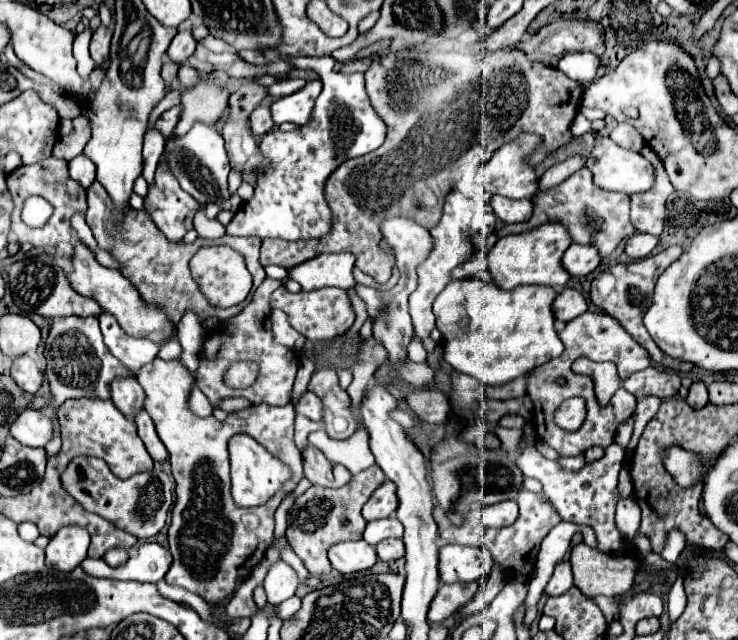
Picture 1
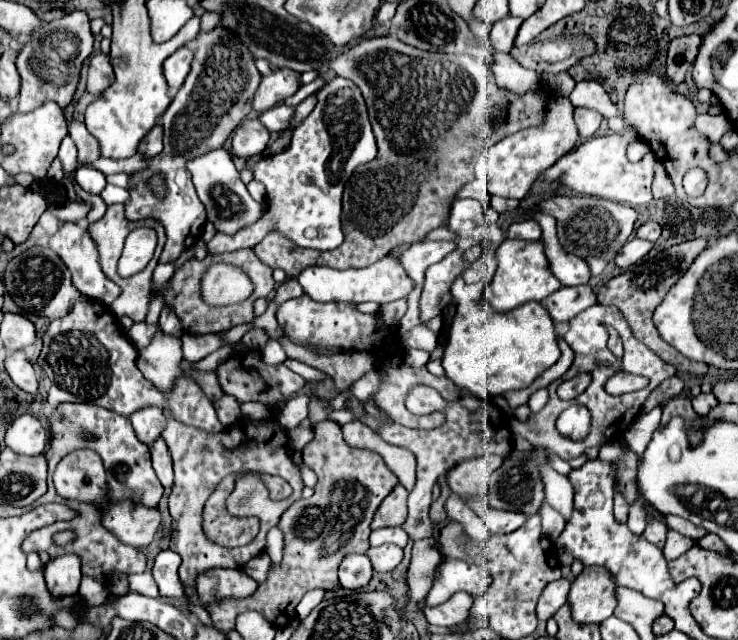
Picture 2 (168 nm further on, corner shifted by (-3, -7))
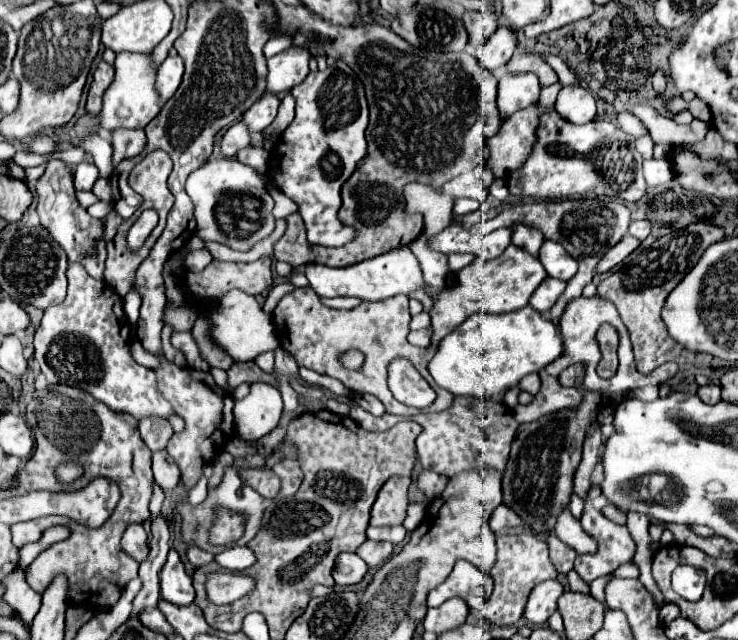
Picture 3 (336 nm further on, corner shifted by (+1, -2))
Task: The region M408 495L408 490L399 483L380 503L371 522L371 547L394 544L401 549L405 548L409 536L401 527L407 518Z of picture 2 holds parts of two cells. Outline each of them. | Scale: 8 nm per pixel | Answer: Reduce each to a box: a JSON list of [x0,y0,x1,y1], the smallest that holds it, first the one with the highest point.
[[371,484,409,530],[369,526,409,549]]

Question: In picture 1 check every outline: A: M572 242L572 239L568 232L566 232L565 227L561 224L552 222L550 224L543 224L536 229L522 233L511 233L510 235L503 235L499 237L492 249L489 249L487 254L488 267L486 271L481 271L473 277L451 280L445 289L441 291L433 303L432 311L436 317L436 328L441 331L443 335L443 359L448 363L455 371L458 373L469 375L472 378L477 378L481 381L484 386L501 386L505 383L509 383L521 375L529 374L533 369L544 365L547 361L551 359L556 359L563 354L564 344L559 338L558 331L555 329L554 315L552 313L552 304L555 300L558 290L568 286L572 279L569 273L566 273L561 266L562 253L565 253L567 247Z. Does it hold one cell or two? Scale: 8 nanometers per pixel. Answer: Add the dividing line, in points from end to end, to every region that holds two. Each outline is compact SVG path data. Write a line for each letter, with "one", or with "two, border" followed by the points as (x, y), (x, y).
A: two, border (487, 269), (492, 282), (502, 290), (508, 291), (518, 285), (535, 284), (557, 290)

